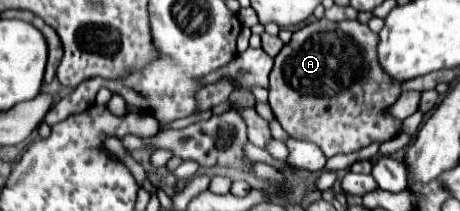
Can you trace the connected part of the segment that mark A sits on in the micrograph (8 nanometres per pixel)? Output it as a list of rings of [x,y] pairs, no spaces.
[[[318,19],[298,31],[294,31],[290,43],[274,57],[274,69],[270,73],[270,97],[268,103],[274,111],[274,117],[282,129],[302,141],[316,143],[326,157],[338,153],[354,153],[362,147],[368,147],[372,141],[388,141],[398,135],[402,121],[386,117],[384,111],[400,97],[400,83],[386,77],[376,59],[378,35],[358,21],[340,21],[332,23],[328,19]]]

